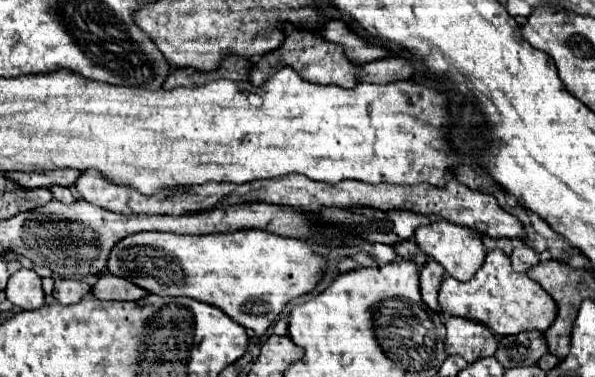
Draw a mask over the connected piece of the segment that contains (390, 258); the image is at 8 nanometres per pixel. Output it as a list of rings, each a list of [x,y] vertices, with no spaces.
[[[375,243],[375,245],[371,247],[371,255],[379,261],[379,265],[393,263],[393,261],[399,257],[391,245],[381,245],[381,243]]]

